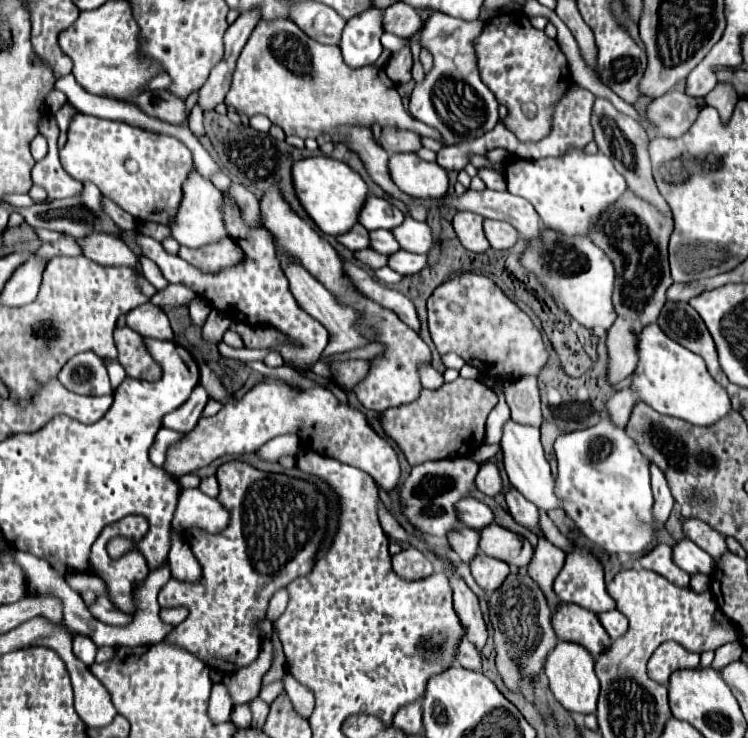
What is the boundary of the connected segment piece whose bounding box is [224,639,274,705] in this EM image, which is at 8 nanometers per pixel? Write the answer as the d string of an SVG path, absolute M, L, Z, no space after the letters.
M266 639L262 643L262 651L254 663L236 671L234 675L224 677L224 685L228 687L234 705L242 705L242 703L248 705L250 701L254 701L258 697L260 687L262 687L262 677L272 667L272 661L274 661L274 645L270 639Z

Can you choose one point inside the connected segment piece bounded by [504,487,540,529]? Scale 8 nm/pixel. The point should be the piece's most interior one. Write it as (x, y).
(524, 512)

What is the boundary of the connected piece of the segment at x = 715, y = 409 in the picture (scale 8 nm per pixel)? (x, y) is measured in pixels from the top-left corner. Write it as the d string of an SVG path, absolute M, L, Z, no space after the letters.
M650 323L638 333L636 349L638 363L630 387L640 401L648 403L658 413L672 415L694 425L712 425L732 409L726 389L708 373L704 359L666 337L656 323Z

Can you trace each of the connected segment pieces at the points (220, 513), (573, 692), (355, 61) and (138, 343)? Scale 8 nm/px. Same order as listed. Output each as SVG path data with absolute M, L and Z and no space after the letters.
M184 489L172 520L172 529L178 533L184 527L200 527L208 533L218 533L228 525L228 511L200 489Z
M560 641L554 651L548 655L546 665L544 665L544 673L550 681L550 691L556 697L556 701L560 701L560 705L564 709L568 709L570 713L596 713L596 701L598 701L598 679L594 673L594 657L580 645L576 643L566 643Z
M374 7L364 11L364 15L352 17L346 23L340 39L340 49L344 61L350 67L366 67L380 57L382 53L380 35L384 33L380 27L380 19L382 19L382 9Z
M116 327L114 343L118 349L118 363L124 367L128 377L156 381L162 371L156 367L154 359L148 357L148 351L142 343L142 335L132 331L130 327Z

